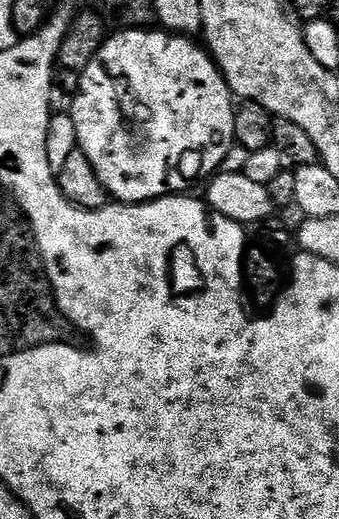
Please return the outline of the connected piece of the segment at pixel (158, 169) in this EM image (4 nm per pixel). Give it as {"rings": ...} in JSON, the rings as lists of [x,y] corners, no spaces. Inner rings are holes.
{"rings":[[[164,29],[117,32],[113,39],[105,38],[96,56],[79,72],[80,88],[70,108],[76,146],[86,153],[94,173],[98,173],[98,181],[102,181],[113,200],[129,205],[151,203],[166,195],[187,192],[200,174],[208,177],[221,170],[223,159],[234,144],[236,112],[232,90],[215,59],[199,42]]]}

